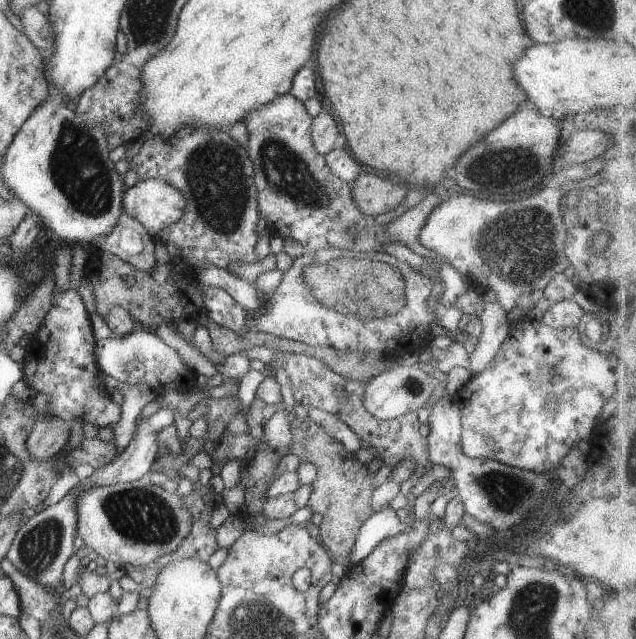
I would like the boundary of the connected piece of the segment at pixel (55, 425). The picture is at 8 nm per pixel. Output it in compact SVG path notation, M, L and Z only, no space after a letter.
M52 417L37 422L28 434L26 450L34 460L52 460L68 444L70 424Z

